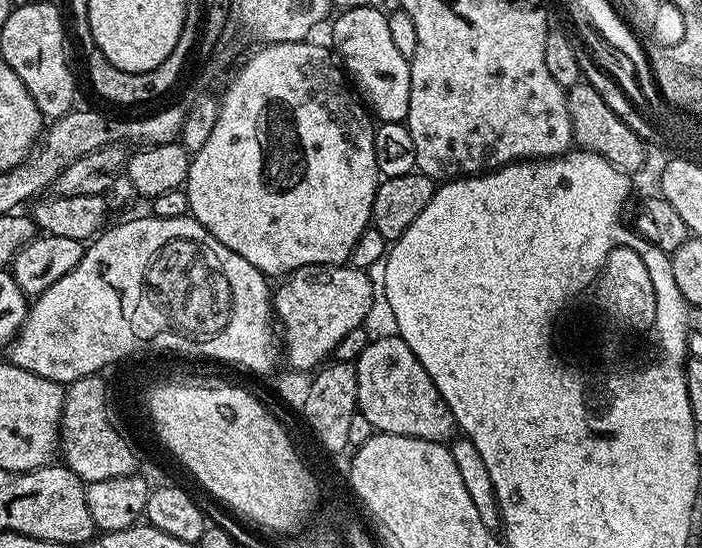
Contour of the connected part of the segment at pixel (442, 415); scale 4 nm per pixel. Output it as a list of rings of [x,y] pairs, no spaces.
[[[399,335],[369,339],[354,363],[358,378],[358,412],[365,416],[376,432],[402,434],[439,444],[451,441],[457,435],[458,425],[450,406],[440,396],[430,374],[418,362],[414,350],[406,346]]]

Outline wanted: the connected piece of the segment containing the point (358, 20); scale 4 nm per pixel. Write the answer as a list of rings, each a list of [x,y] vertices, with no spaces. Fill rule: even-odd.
[[[346,8],[339,15],[336,21],[331,21],[332,40],[336,43],[334,52],[343,71],[362,96],[364,91],[363,99],[377,121],[386,124],[405,123],[410,110],[412,66],[409,57],[402,55],[390,39],[387,15],[380,8]]]

